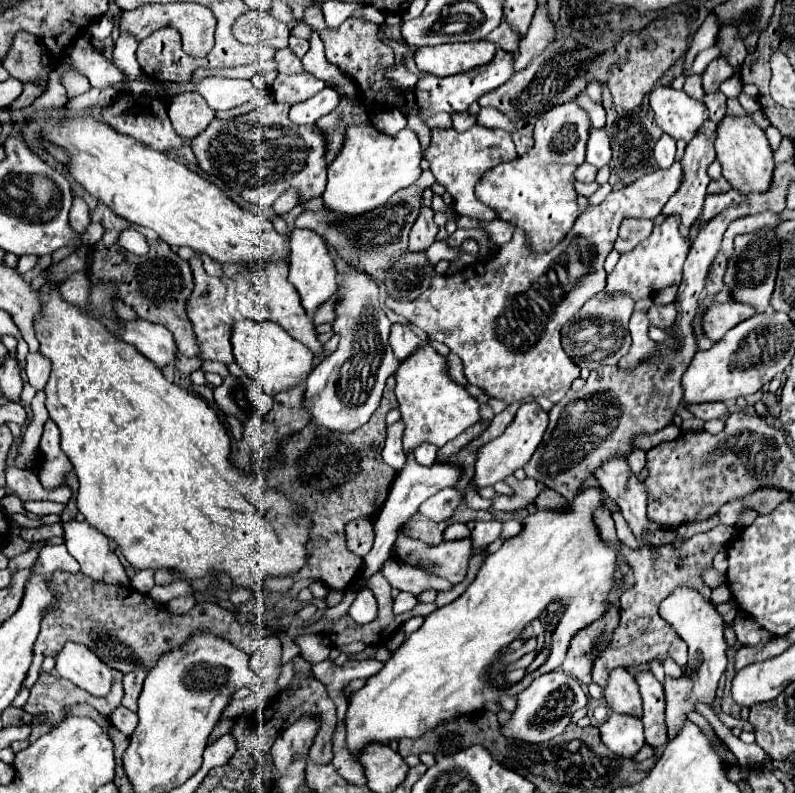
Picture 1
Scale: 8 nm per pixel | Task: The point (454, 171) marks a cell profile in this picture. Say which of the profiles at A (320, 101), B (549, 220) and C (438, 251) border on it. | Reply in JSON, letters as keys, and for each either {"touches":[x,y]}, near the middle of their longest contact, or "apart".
{"A":"apart","B":{"touches":[478,181]},"C":"apart"}

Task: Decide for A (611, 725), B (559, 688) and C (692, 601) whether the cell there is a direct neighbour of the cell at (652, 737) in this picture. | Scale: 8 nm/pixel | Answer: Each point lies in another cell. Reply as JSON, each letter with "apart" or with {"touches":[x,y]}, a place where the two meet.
{"A":{"touches":[643,730]},"B":"apart","C":{"touches":[664,711]}}

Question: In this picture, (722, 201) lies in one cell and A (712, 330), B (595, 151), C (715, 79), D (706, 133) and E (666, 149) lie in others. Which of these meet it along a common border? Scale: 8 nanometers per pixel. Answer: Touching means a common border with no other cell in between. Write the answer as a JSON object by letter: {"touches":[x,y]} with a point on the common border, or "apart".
{"A":"apart","B":"apart","C":"apart","D":{"touches":[703,205]},"E":"apart"}

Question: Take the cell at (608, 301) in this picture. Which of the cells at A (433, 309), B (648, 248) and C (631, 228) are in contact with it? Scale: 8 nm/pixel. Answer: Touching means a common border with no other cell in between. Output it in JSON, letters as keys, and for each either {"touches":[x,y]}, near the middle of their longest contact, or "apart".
{"A":{"touches":[567,322]},"B":{"touches":[622,292]},"C":"apart"}

